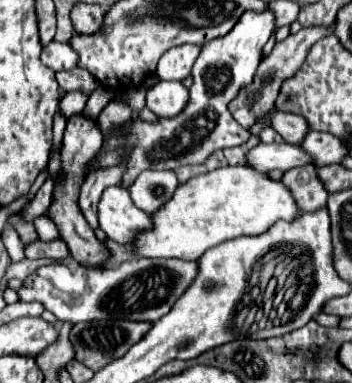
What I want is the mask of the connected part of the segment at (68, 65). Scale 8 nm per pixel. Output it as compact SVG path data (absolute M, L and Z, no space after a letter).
M50 41L48 47L42 49L40 59L46 67L50 67L56 73L74 69L78 63L78 55L76 55L76 51L72 51L72 47L68 43L56 43L56 41Z

